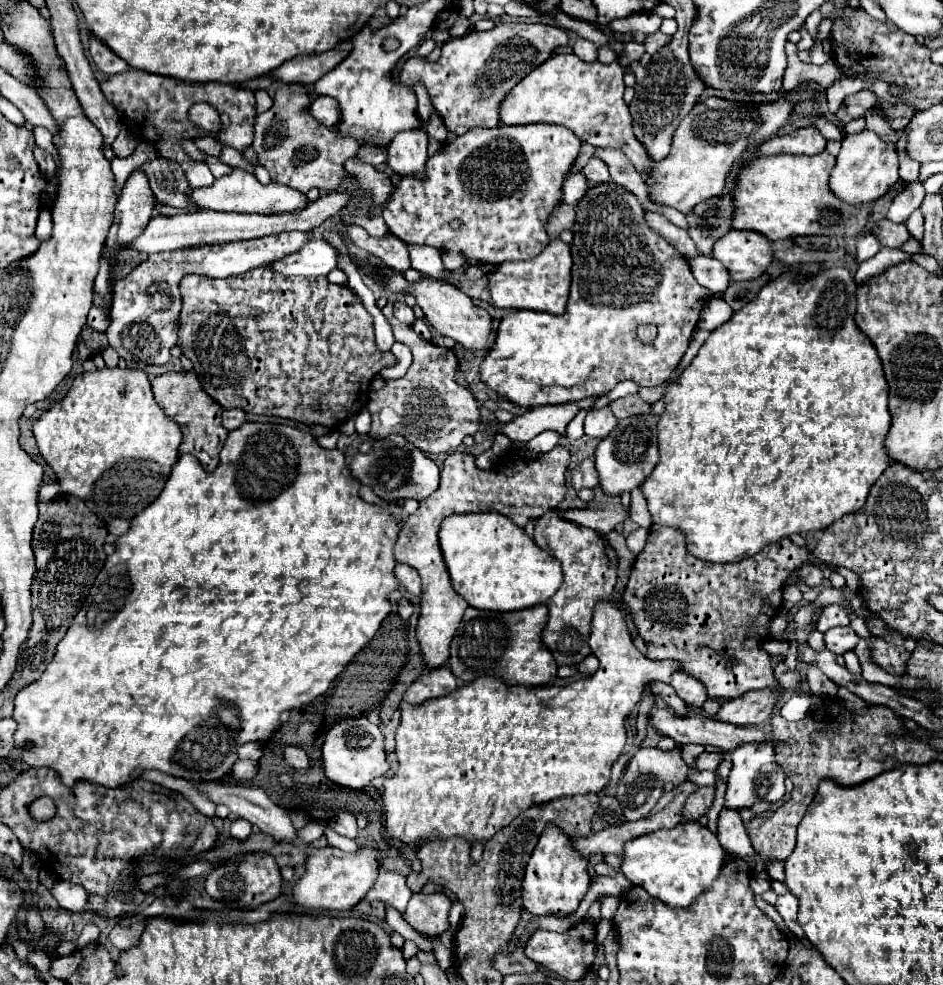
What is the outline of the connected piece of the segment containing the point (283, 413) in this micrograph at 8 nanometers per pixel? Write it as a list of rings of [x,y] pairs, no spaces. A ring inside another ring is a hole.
[[[254,268],[250,272],[242,272],[232,278],[206,278],[206,276],[184,276],[180,282],[180,292],[182,292],[182,324],[178,332],[178,342],[182,348],[182,354],[188,356],[194,364],[194,374],[198,376],[202,388],[210,398],[214,398],[222,408],[240,408],[244,412],[252,414],[264,414],[264,416],[278,416],[278,418],[288,418],[302,422],[306,426],[320,424],[328,428],[336,428],[342,422],[354,418],[364,406],[368,404],[368,394],[370,394],[370,380],[386,366],[392,366],[396,358],[392,352],[378,352],[374,344],[374,318],[370,312],[364,308],[362,300],[348,288],[348,286],[338,286],[328,282],[326,276],[318,278],[302,278],[302,276],[278,276],[274,272],[268,272],[268,268]]]

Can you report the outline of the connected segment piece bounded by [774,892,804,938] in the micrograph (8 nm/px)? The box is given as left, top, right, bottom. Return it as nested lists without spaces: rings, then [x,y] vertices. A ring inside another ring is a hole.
[[[790,892],[784,894],[784,896],[778,896],[776,902],[774,902],[774,908],[778,910],[778,914],[784,918],[786,926],[798,936],[798,938],[804,938],[804,932],[796,920],[796,914],[798,914],[798,898],[794,898]]]

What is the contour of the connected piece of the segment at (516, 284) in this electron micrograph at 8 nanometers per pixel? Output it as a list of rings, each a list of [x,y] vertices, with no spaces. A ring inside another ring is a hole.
[[[552,240],[534,260],[526,262],[506,262],[498,266],[498,272],[488,276],[488,286],[492,294],[492,302],[498,308],[508,310],[534,310],[534,312],[548,312],[548,314],[564,314],[570,280],[572,280],[572,256],[570,246],[562,240]]]

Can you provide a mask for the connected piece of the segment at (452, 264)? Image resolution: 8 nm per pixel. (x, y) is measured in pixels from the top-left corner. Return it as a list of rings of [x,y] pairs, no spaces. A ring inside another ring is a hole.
[[[444,252],[444,254],[442,254],[442,262],[444,262],[444,268],[446,268],[446,270],[458,270],[458,268],[466,262],[466,258],[464,258],[462,254]]]

